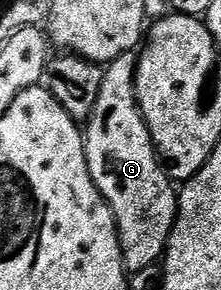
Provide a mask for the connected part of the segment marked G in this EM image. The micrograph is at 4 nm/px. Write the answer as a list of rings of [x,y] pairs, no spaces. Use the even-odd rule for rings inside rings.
[[[134,53],[120,55],[105,66],[100,83],[100,95],[96,95],[96,107],[84,125],[88,171],[100,195],[110,204],[110,209],[114,212],[118,224],[118,238],[122,244],[122,261],[131,274],[157,266],[163,260],[166,244],[178,214],[178,193],[166,175],[158,150],[154,148],[154,140],[150,138],[146,120],[138,110],[134,86],[137,70],[138,59]]]

